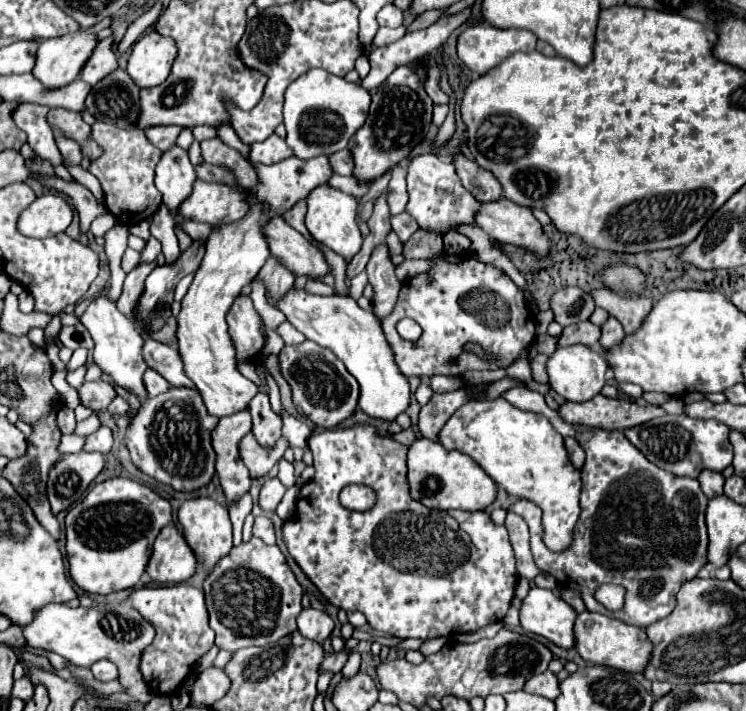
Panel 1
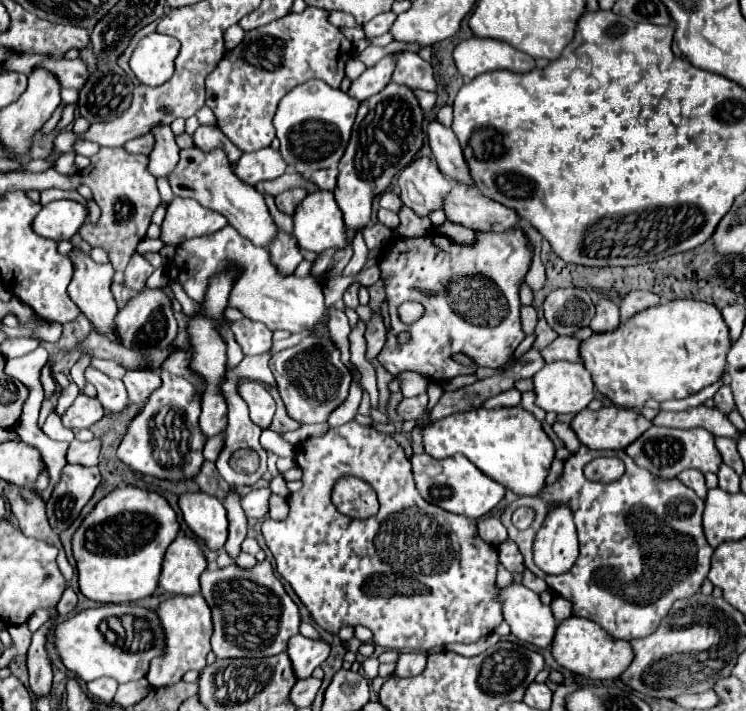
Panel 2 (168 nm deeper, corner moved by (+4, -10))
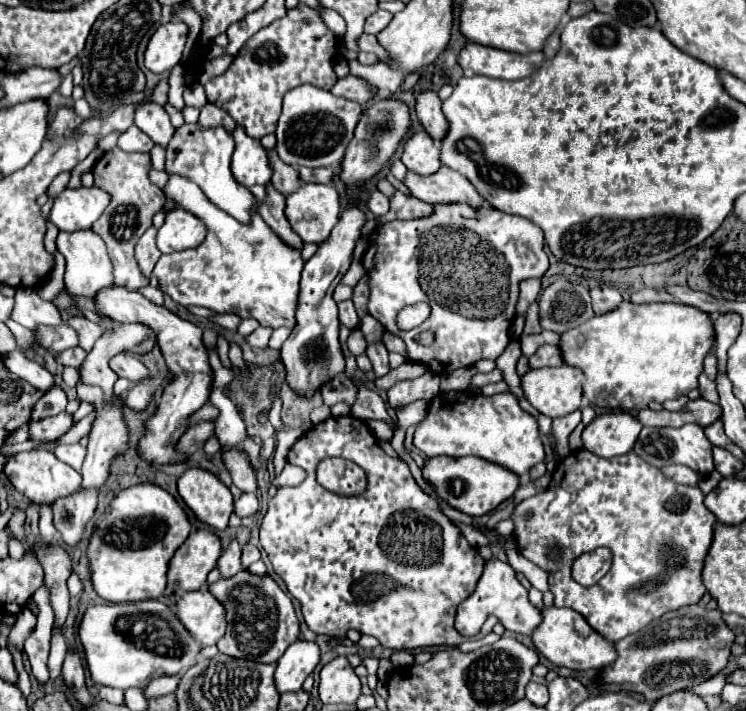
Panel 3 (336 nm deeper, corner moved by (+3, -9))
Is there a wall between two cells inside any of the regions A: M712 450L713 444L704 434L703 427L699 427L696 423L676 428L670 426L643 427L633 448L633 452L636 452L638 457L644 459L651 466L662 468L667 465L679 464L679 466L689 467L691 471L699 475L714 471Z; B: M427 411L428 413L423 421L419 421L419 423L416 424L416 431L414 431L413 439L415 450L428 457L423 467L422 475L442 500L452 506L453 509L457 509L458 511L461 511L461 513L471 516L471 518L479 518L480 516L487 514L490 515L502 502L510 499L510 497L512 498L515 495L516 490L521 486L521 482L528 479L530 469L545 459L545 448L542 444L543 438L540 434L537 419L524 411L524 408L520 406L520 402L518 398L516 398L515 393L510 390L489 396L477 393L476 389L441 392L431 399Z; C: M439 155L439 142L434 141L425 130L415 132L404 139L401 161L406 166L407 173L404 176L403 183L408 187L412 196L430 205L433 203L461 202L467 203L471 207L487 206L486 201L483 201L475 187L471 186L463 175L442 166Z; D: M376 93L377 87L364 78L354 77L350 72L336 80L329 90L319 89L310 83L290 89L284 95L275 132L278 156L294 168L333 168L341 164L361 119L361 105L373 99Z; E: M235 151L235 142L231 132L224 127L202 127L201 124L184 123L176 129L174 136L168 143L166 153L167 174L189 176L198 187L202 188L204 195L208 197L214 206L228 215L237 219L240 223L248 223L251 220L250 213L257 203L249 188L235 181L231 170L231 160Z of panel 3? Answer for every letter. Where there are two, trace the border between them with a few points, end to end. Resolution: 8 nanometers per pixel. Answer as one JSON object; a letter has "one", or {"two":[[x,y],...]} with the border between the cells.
{"A":"one","B":{"two":[[428,458],[436,455],[453,457],[462,455],[480,456],[509,468],[522,480]]},"C":{"two":[[441,166],[427,175],[407,170]]},"D":{"two":[[328,90],[334,95],[355,100],[361,104]]},"E":"one"}

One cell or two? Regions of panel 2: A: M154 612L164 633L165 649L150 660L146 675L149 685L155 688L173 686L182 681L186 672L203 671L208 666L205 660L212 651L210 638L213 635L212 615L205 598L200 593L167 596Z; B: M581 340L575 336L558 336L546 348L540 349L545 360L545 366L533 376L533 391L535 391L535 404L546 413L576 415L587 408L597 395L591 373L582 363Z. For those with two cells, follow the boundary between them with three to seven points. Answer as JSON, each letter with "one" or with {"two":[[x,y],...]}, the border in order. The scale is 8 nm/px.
{"A":"one","B":{"two":[[581,362],[558,359],[546,363]]}}

